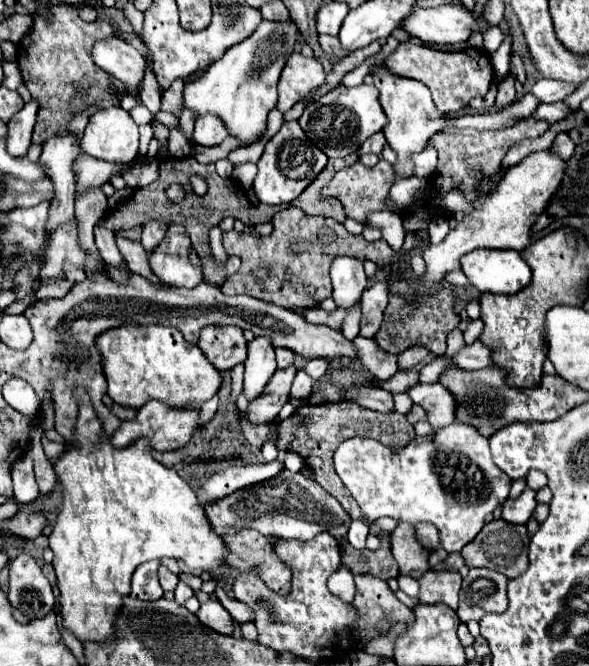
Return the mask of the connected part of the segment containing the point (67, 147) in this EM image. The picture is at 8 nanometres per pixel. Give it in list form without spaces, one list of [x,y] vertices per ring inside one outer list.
[[[57,134],[43,144],[39,160],[47,164],[47,172],[55,184],[55,202],[49,208],[49,228],[59,226],[73,216],[73,194],[77,184],[73,164],[81,154],[81,140],[75,134]]]

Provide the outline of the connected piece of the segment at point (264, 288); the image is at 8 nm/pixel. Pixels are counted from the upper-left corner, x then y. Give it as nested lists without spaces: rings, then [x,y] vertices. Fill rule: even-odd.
[[[287,208],[277,212],[273,216],[273,232],[269,236],[239,234],[235,230],[223,232],[223,246],[227,254],[239,256],[243,264],[239,272],[235,272],[231,278],[225,280],[221,290],[227,294],[249,294],[261,298],[263,302],[279,304],[285,308],[313,308],[319,306],[325,298],[329,298],[333,292],[329,280],[329,266],[333,258],[339,254],[349,254],[359,260],[373,260],[379,266],[400,260],[400,253],[392,250],[385,240],[367,242],[363,236],[349,234],[341,222],[327,216],[309,216],[299,208]],[[255,264],[263,264],[265,268],[275,268],[275,276],[269,276],[263,282],[251,280],[247,272],[255,268]],[[283,266],[291,272],[293,280],[289,282],[281,280]],[[301,280],[305,284],[301,284]]]

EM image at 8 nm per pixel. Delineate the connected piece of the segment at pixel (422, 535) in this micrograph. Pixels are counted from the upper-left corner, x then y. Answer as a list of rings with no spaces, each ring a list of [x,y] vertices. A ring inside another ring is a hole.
[[[417,524],[417,540],[419,544],[429,550],[435,552],[441,548],[441,538],[439,538],[439,530],[433,524]]]

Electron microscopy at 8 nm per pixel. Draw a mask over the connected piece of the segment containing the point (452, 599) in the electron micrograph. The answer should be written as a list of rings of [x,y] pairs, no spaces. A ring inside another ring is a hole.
[[[429,570],[419,578],[421,592],[419,604],[447,604],[457,610],[459,590],[461,590],[461,574],[459,572],[435,572]]]

